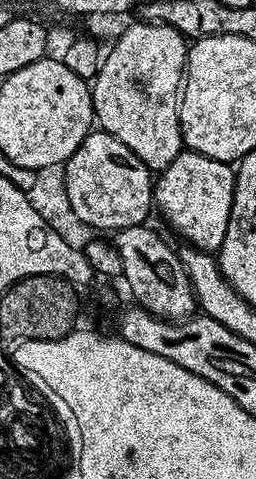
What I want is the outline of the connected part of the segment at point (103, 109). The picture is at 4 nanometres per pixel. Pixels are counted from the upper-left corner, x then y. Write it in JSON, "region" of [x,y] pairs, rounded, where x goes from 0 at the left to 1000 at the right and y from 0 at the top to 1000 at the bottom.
{"region":[[[523,46],[449,84],[434,111],[414,111],[391,132],[387,152],[371,157],[355,184],[355,211],[371,223],[371,251],[398,273],[422,276],[441,288],[488,296],[551,338],[586,351],[594,361],[617,363],[656,351],[719,315],[715,273],[699,267],[699,213],[707,186],[723,165],[730,140],[730,102],[738,86],[676,54],[641,50],[582,50]]]}

